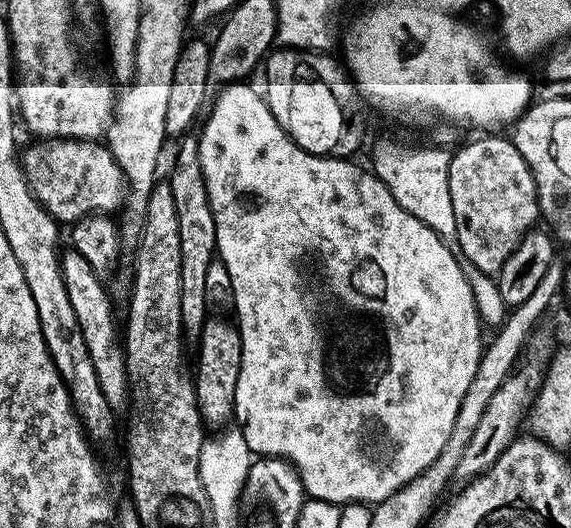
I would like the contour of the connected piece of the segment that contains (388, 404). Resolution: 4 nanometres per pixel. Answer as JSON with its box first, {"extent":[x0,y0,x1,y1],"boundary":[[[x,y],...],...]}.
{"extent":[197,80,483,504],"boundary":[[[242,80],[234,82],[222,89],[221,94],[213,102],[213,111],[209,114],[209,119],[205,122],[201,134],[197,141],[199,148],[199,162],[203,164],[203,180],[207,184],[207,196],[211,204],[211,212],[215,216],[215,236],[217,237],[217,254],[227,264],[227,273],[231,276],[231,288],[233,289],[232,309],[237,309],[235,325],[237,331],[241,333],[241,371],[239,380],[235,384],[235,404],[233,412],[236,425],[243,432],[243,440],[257,456],[268,456],[271,458],[284,458],[286,463],[292,464],[299,471],[301,482],[305,486],[305,493],[310,499],[318,502],[335,502],[338,504],[348,504],[350,502],[363,502],[366,504],[378,504],[388,497],[391,497],[397,490],[404,488],[409,482],[415,480],[426,468],[433,464],[436,457],[443,450],[447,438],[451,434],[451,428],[455,425],[455,418],[459,413],[460,404],[467,394],[467,388],[471,385],[471,380],[475,379],[476,370],[479,368],[483,351],[483,341],[481,342],[481,330],[483,323],[480,313],[476,308],[475,296],[472,295],[471,284],[468,283],[463,272],[460,270],[458,257],[449,250],[449,244],[443,241],[433,231],[423,224],[406,209],[401,208],[395,197],[392,196],[387,184],[376,177],[372,169],[356,166],[353,162],[348,162],[345,158],[338,156],[313,155],[304,151],[283,128],[279,121],[275,120],[271,108],[268,106],[262,91],[256,90],[253,86],[248,86],[248,81]]]}

